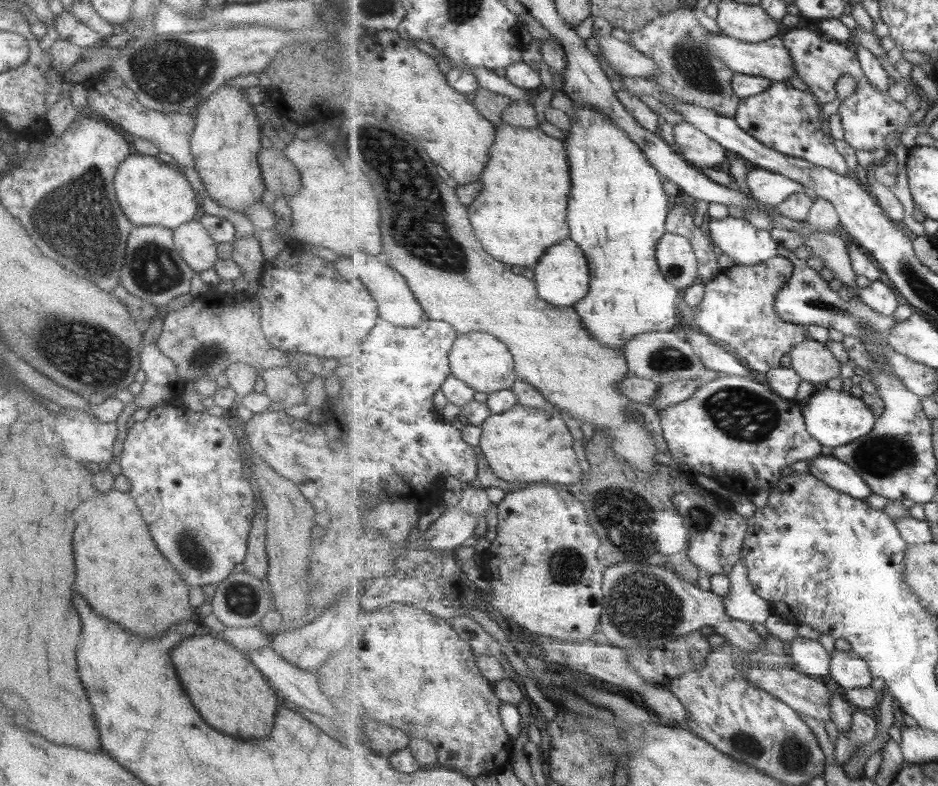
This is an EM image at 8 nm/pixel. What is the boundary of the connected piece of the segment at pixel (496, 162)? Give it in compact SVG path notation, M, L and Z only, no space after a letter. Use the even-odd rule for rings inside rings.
M504 122L498 127L498 141L494 147L492 147L492 159L490 159L490 164L484 172L484 192L478 200L474 201L472 208L469 208L471 218L474 220L475 230L477 232L478 238L485 245L487 251L492 254L492 256L497 257L498 260L505 262L507 265L511 266L516 264L516 266L538 266L543 256L549 251L550 247L556 246L566 239L570 239L572 236L572 230L569 222L569 210L570 210L570 197L572 197L572 191L574 190L574 182L571 174L571 164L570 164L570 154L567 148L567 141L548 136L544 130L540 127L518 127L510 125Z

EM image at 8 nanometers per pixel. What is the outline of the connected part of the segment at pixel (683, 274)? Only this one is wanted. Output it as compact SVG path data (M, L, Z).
M666 233L658 245L658 260L674 286L686 289L700 282L699 256L690 237Z

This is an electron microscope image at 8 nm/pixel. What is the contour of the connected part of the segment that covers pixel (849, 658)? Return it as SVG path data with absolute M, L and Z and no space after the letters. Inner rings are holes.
M836 649L832 654L832 674L834 678L847 691L854 688L870 688L874 682L874 673L870 663L860 657L855 651L842 652Z

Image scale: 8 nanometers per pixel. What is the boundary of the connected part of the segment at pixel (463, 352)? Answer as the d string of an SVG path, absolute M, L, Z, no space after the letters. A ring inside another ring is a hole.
M489 332L459 334L451 354L451 367L458 379L469 384L474 390L488 395L510 390L521 379L514 353L509 349L509 345Z

